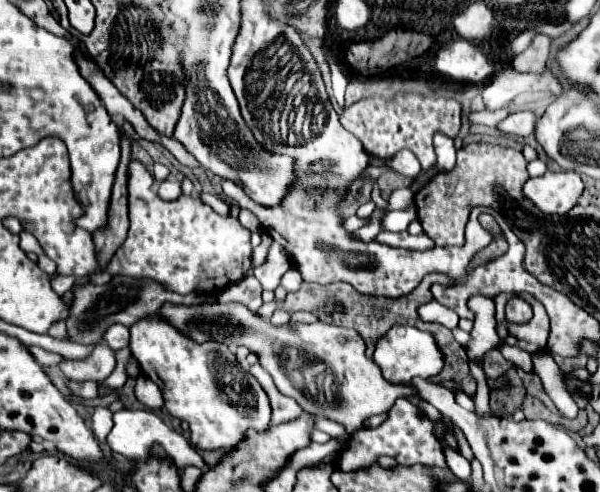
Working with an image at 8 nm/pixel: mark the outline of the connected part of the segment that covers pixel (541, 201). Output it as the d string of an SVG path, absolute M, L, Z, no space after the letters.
M546 171L542 177L534 177L534 179L528 179L528 181L526 181L524 193L526 193L526 197L528 197L542 213L566 215L566 213L578 203L578 197L582 195L582 179L580 179L580 175L574 173L574 171L562 171L562 173Z

